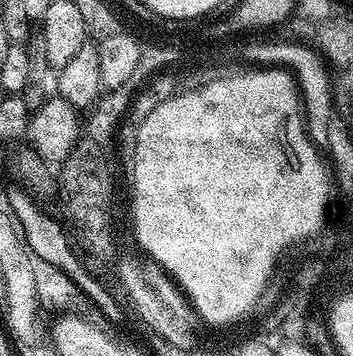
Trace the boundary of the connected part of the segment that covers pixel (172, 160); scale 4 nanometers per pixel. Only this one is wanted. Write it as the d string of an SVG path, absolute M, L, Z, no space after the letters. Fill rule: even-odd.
M267 67L261 74L236 75L230 81L209 82L199 89L178 91L160 103L160 107L156 107L156 111L152 111L152 115L148 115L148 119L137 126L132 148L136 151L136 207L132 210L132 233L141 252L157 261L174 279L203 322L206 320L210 325L230 325L238 320L241 322L251 312L255 301L260 299L262 281L266 281L266 272L270 270L270 261L274 261L274 253L278 253L286 241L302 237L302 233L310 233L310 229L322 221L322 201L327 195L326 181L331 178L331 174L318 154L321 153L319 146L310 140L307 132L295 74L282 67Z

